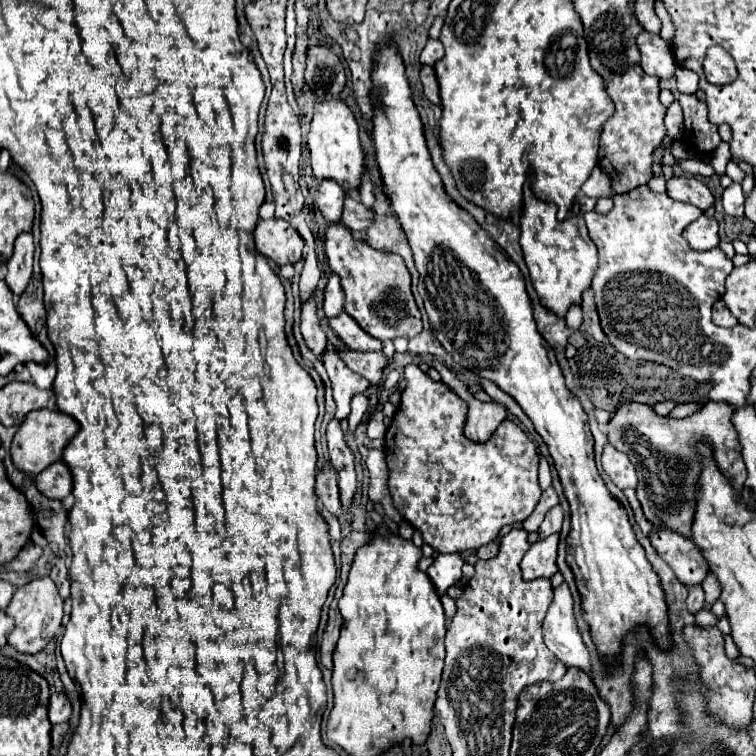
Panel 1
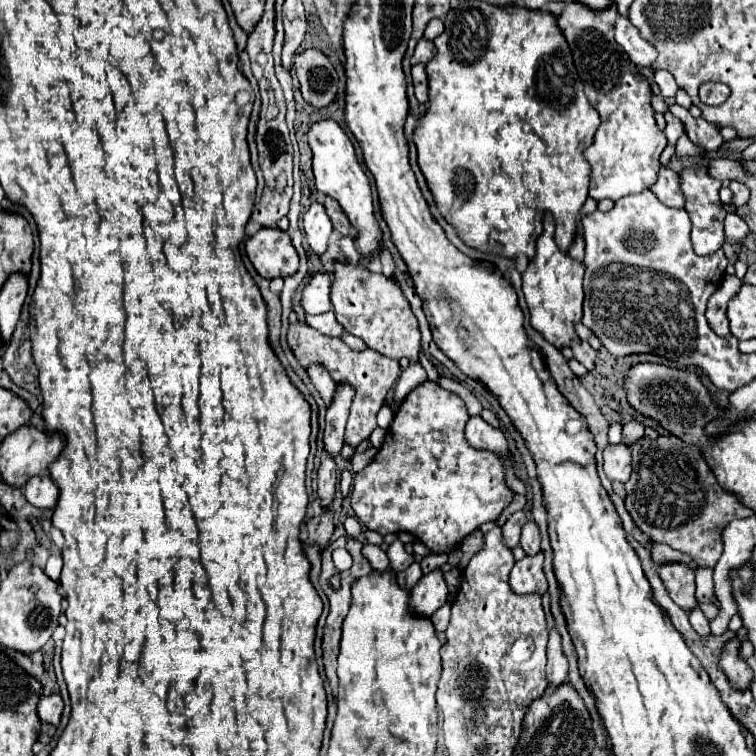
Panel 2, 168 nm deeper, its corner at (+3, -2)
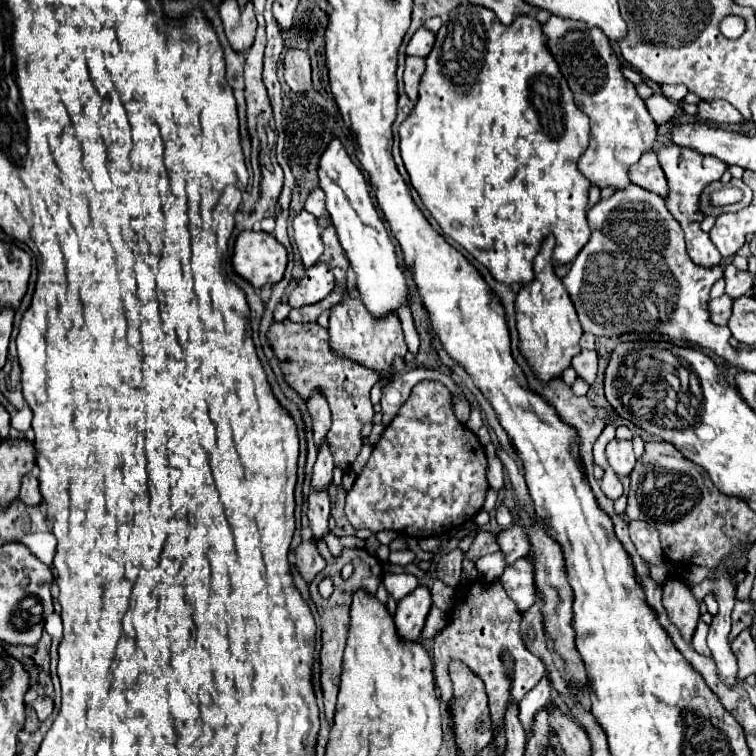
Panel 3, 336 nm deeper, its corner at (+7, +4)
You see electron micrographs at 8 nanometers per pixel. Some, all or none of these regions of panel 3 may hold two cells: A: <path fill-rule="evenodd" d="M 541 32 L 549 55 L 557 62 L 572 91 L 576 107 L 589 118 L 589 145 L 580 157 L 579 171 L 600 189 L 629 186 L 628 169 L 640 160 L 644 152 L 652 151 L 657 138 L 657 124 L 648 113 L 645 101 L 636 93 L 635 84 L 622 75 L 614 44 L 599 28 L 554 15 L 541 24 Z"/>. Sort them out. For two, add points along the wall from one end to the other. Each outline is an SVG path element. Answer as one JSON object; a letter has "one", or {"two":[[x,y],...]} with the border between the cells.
{"A":"one"}

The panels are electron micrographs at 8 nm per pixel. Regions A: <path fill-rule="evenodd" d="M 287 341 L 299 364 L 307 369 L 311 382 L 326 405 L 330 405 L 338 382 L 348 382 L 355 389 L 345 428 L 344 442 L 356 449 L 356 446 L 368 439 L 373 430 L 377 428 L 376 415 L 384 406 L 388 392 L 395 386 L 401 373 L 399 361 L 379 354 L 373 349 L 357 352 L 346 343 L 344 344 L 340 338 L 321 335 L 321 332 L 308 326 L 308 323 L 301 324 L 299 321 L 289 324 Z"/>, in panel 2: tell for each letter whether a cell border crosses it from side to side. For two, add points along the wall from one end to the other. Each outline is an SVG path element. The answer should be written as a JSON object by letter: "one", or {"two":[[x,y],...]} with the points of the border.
{"A":{"two":[[307,369],[311,362],[318,362],[325,367],[329,376],[336,383]]}}

